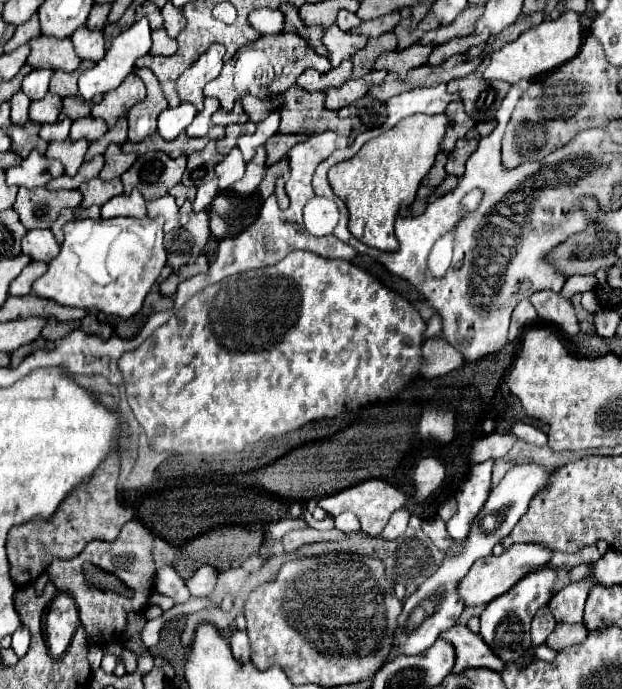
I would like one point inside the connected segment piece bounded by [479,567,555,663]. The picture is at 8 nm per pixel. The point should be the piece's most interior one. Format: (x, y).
(505, 623)

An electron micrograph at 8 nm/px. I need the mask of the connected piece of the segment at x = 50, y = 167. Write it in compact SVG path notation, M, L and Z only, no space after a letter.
M37 149L29 153L27 159L21 161L21 165L7 169L7 181L11 185L23 185L23 187L41 187L47 185L49 179L55 179L63 173L63 165L57 159L47 159Z

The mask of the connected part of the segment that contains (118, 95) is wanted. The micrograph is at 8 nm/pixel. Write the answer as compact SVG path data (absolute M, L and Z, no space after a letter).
M127 75L127 79L113 91L103 95L103 101L93 105L91 115L105 119L109 127L117 123L121 115L125 115L135 103L145 99L145 85L137 75Z

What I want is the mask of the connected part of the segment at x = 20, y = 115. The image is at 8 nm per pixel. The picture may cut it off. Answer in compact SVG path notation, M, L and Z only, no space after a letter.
M23 91L13 95L13 99L11 99L11 123L15 123L15 125L25 125L27 123L29 103L31 103L31 99Z

